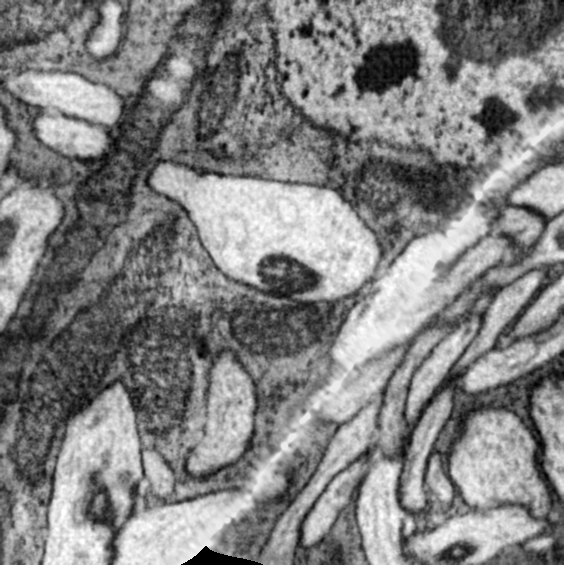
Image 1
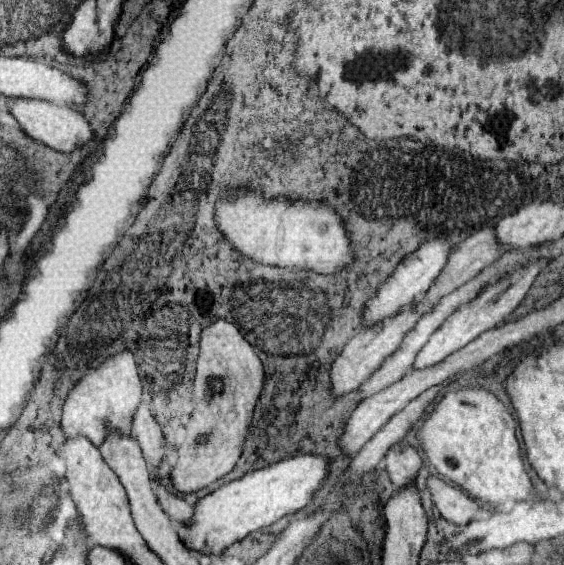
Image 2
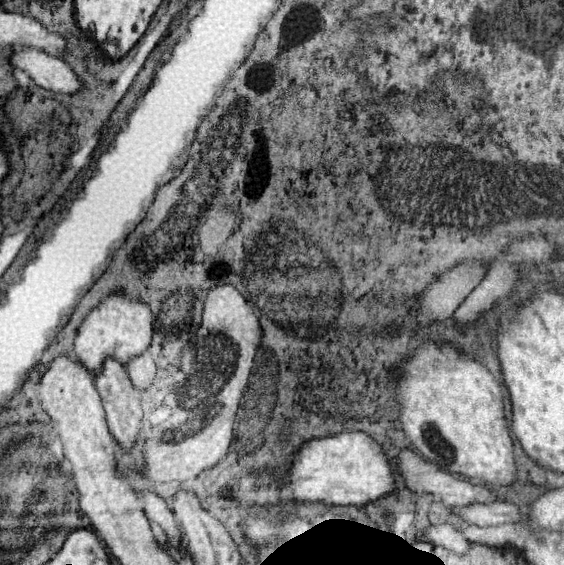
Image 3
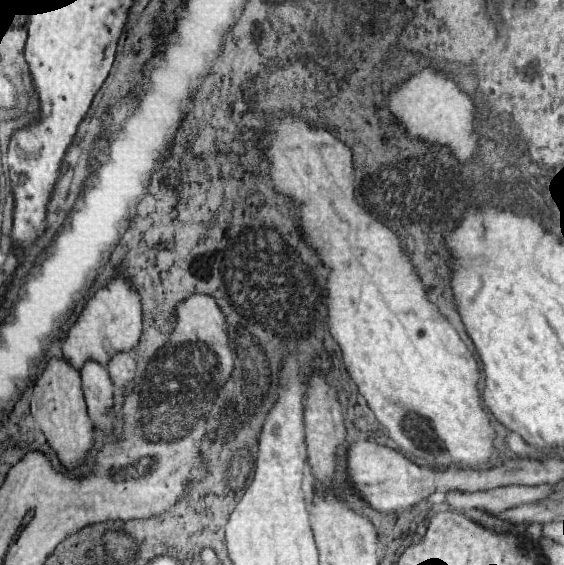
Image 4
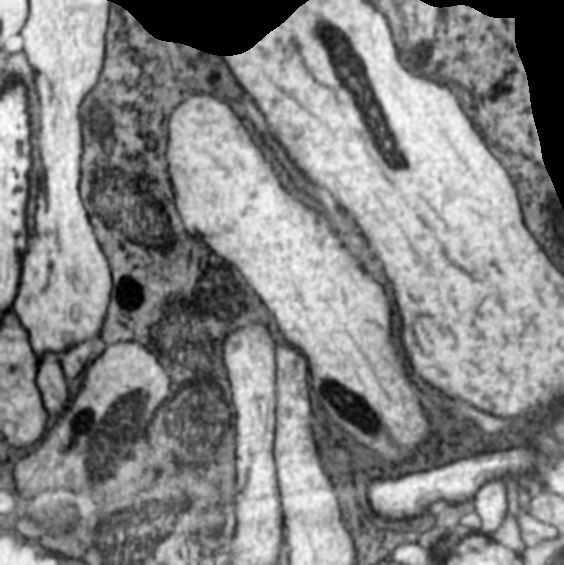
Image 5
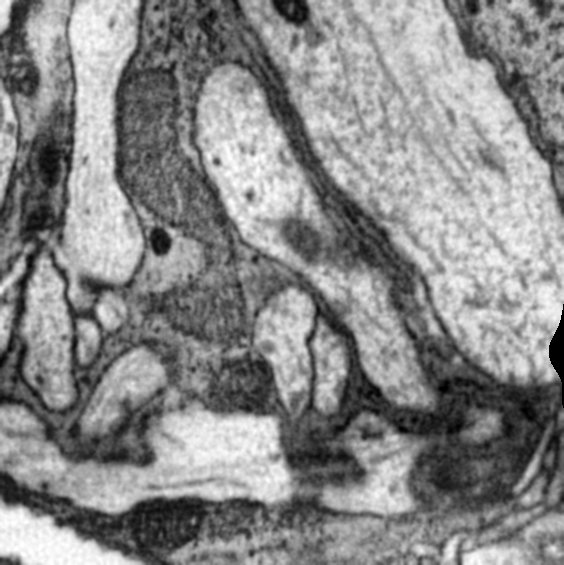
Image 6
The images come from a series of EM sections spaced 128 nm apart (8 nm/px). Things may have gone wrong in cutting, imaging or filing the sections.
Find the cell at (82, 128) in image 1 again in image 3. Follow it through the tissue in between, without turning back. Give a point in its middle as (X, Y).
(50, 73)

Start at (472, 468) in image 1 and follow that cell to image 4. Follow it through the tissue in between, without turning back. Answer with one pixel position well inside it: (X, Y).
(421, 382)

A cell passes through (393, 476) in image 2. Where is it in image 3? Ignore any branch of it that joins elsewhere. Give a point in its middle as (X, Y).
(419, 475)

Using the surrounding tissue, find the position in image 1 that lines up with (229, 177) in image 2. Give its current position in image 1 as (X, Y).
(225, 181)

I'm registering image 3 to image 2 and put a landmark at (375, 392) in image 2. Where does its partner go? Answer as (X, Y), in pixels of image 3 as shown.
(383, 384)

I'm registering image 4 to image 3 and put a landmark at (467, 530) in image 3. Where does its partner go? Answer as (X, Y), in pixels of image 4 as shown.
(470, 532)

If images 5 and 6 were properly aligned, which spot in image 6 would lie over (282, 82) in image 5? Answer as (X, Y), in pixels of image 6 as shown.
(332, 71)

